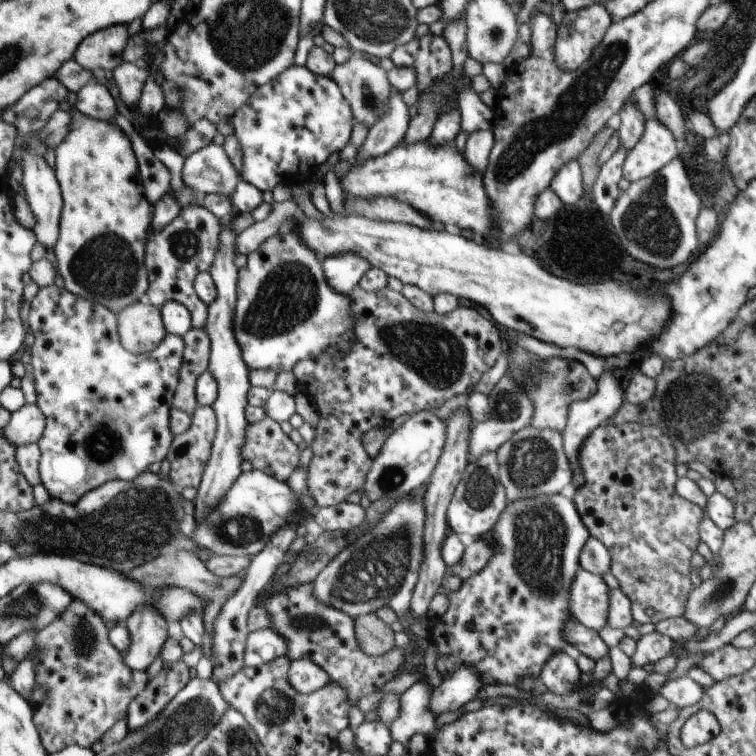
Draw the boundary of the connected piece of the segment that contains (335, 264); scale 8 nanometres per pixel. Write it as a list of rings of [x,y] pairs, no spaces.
[[[350,251],[326,257],[322,264],[328,284],[345,295],[358,287],[364,273],[373,267],[364,257]]]

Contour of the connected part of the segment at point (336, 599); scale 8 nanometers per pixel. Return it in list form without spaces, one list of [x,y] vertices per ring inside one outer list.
[[[402,498],[374,528],[358,534],[342,552],[339,552],[312,582],[318,602],[342,611],[355,619],[375,613],[380,607],[392,608],[408,635],[405,614],[409,611],[414,587],[419,579],[423,559],[423,526],[425,508],[422,501]]]

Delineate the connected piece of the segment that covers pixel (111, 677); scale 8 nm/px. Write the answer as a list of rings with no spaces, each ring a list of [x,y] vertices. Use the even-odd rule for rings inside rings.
[[[74,599],[68,608],[46,629],[35,634],[36,652],[35,680],[36,683],[49,686],[49,698],[34,710],[34,721],[43,745],[48,754],[58,753],[70,745],[91,748],[103,734],[112,728],[118,720],[125,718],[132,701],[144,690],[148,677],[145,672],[132,670],[123,661],[123,655],[111,642],[110,631],[105,620],[96,614],[87,604]]]

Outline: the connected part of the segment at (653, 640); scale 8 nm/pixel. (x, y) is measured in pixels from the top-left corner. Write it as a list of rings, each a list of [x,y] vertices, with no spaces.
[[[658,631],[642,635],[631,657],[631,666],[642,667],[644,664],[656,664],[658,660],[668,656],[674,646],[675,641]]]

